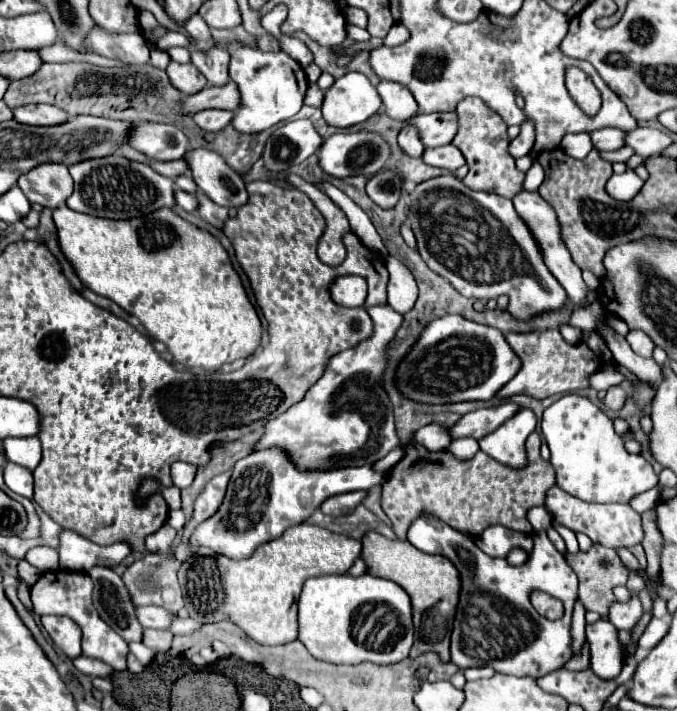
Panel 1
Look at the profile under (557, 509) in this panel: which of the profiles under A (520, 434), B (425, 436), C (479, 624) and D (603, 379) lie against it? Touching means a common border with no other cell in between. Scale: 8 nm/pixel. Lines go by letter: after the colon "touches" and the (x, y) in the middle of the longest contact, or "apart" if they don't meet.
A: apart
B: apart
C: touches (548, 513)
D: apart

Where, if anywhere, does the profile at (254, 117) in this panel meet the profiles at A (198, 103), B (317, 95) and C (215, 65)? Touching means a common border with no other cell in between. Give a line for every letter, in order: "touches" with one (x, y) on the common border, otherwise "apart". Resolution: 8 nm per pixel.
A: touches (238, 94)
B: touches (305, 94)
C: touches (228, 65)

